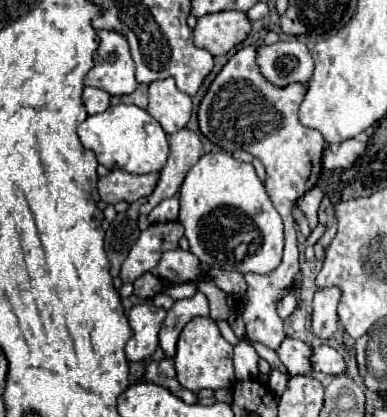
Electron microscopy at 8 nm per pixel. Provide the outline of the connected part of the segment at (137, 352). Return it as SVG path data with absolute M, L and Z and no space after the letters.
M144 302L134 306L128 314L128 322L132 328L132 338L126 344L126 358L132 362L146 360L158 348L158 332L166 318L166 310L154 306L152 302Z

